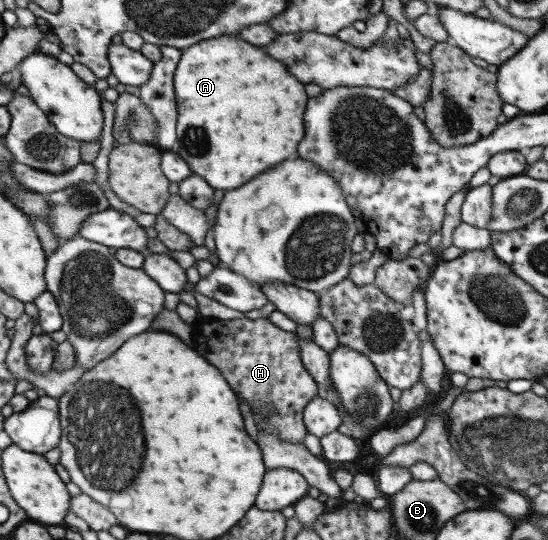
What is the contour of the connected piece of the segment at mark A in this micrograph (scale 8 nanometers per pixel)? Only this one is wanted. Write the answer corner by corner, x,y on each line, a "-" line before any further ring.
238,35
214,37
184,49
174,73
174,97
178,110
178,147
174,151
215,190
236,189
276,163
292,159
304,137
304,107
308,101
304,85
280,61

